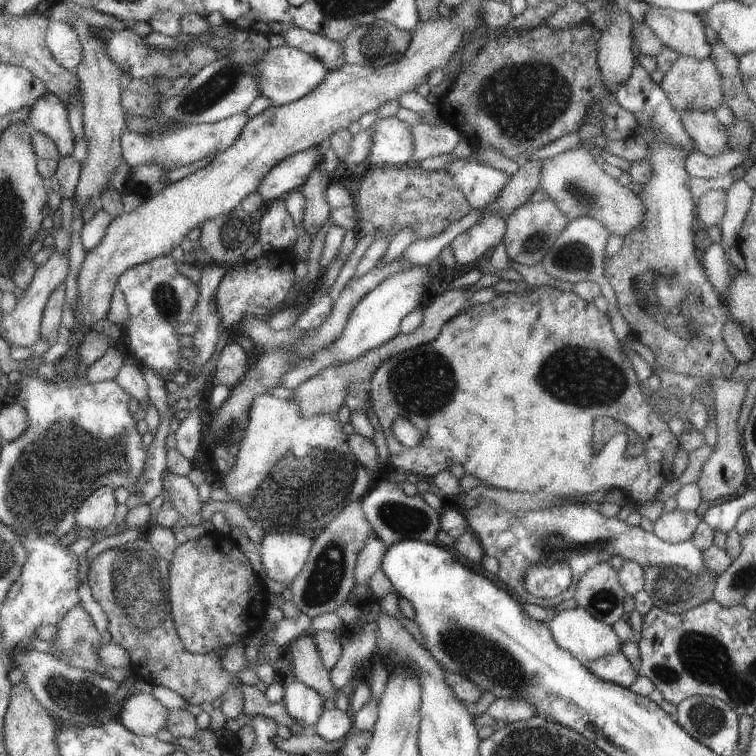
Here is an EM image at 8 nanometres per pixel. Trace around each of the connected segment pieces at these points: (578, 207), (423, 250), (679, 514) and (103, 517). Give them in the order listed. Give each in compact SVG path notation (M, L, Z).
M577 147L552 158L540 160L542 176L540 188L560 206L560 211L576 219L582 216L596 218L606 224L610 235L626 237L632 230L640 228L646 218L646 204L627 187L626 180L616 180L598 166L588 147Z
M472 209L468 215L450 224L438 236L432 236L432 238L426 238L426 240L417 239L403 253L404 259L416 266L430 264L440 256L447 244L450 244L459 234L466 232L477 223L482 217L481 212L482 209Z
M676 508L673 512L664 512L656 520L653 534L668 543L691 540L700 522L695 512Z
M112 486L97 488L76 512L76 525L80 529L101 531L109 524L115 524L114 515L118 506L115 496Z

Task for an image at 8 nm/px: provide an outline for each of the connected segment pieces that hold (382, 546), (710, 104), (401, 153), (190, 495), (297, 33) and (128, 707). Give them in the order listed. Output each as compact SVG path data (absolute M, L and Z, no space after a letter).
M372 529L372 534L370 534L366 546L358 554L354 568L354 579L357 585L366 586L374 573L380 569L386 550L388 550L386 542L382 542L382 538L378 538L376 532Z
M679 56L672 64L670 71L664 75L660 82L660 88L668 96L670 104L676 113L684 108L696 108L696 110L714 110L722 103L722 76L716 69L714 60L708 58L692 58L692 56Z
M397 117L382 118L372 127L372 148L367 166L402 166L412 163L415 151L411 128Z
M165 474L162 480L163 491L172 505L182 514L188 526L197 526L203 522L201 516L202 500L197 492L197 487L187 477L176 474Z
M289 28L284 34L288 46L298 48L310 56L322 60L332 71L339 70L346 62L343 44L326 36L309 32L302 28Z
M130 694L121 704L117 719L132 733L155 736L166 728L168 709L152 694Z

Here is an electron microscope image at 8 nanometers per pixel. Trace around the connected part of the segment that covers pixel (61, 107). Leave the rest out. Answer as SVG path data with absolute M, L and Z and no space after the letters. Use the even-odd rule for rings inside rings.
M44 94L36 100L36 103L30 110L30 116L28 116L28 126L33 130L48 136L58 148L60 159L64 156L70 156L73 154L76 136L72 134L71 122L70 122L70 110L67 109L67 105L62 100L59 100L58 96L50 94Z

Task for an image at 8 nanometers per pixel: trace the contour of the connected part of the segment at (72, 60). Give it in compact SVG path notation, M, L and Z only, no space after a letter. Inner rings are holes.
M50 21L46 30L46 45L60 66L75 73L83 58L83 49L76 30L66 22Z

